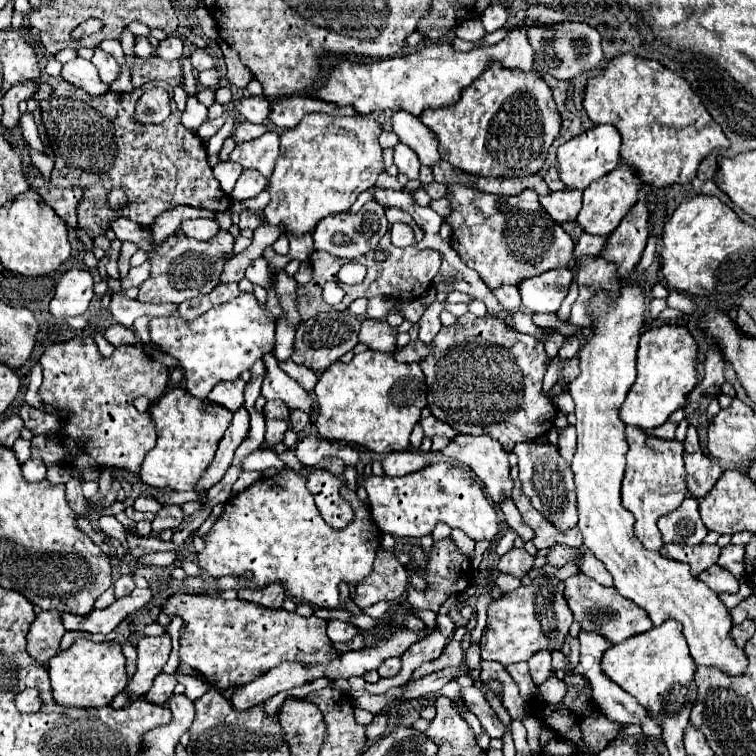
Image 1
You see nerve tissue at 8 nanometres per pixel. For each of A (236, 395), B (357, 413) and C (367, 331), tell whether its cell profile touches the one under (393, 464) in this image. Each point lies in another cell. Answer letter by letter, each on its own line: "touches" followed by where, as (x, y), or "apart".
A: apart
B: touches (393, 451)
C: apart

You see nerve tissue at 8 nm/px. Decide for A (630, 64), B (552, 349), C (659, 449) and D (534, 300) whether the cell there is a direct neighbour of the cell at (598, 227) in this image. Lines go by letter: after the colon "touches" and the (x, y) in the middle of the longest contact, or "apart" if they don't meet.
A: touches (634, 169)
B: apart
C: apart
D: apart

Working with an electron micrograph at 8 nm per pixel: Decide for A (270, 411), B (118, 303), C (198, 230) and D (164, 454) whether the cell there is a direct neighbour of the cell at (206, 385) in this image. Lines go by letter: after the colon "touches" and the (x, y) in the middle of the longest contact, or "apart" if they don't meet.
A: apart
B: touches (164, 315)
C: apart
D: touches (192, 395)

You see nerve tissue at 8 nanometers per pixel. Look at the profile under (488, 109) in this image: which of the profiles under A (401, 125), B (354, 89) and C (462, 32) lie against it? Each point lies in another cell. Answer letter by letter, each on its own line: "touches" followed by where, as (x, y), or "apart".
A: touches (434, 133)
B: touches (473, 81)
C: apart

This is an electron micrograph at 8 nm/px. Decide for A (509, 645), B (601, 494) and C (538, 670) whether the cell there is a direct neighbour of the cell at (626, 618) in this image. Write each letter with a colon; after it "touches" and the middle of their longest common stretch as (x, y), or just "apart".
A: touches (567, 601)
B: touches (635, 604)
C: apart

